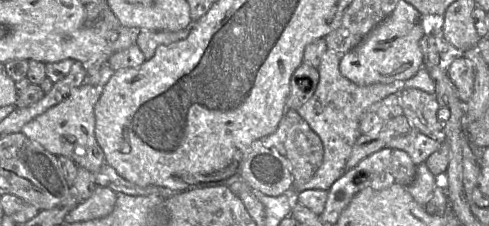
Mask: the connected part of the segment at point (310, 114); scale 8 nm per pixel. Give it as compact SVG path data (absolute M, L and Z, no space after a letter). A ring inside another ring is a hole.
M327 49L318 66L319 82L313 96L297 112L306 120L311 129L323 143L323 159L315 174L300 187L293 188L299 193L308 189L329 190L332 184L346 171L346 162L353 145L360 135L359 122L362 114L372 104L392 94L398 94L401 85L397 83L375 83L360 86L346 77L339 70L341 55Z

